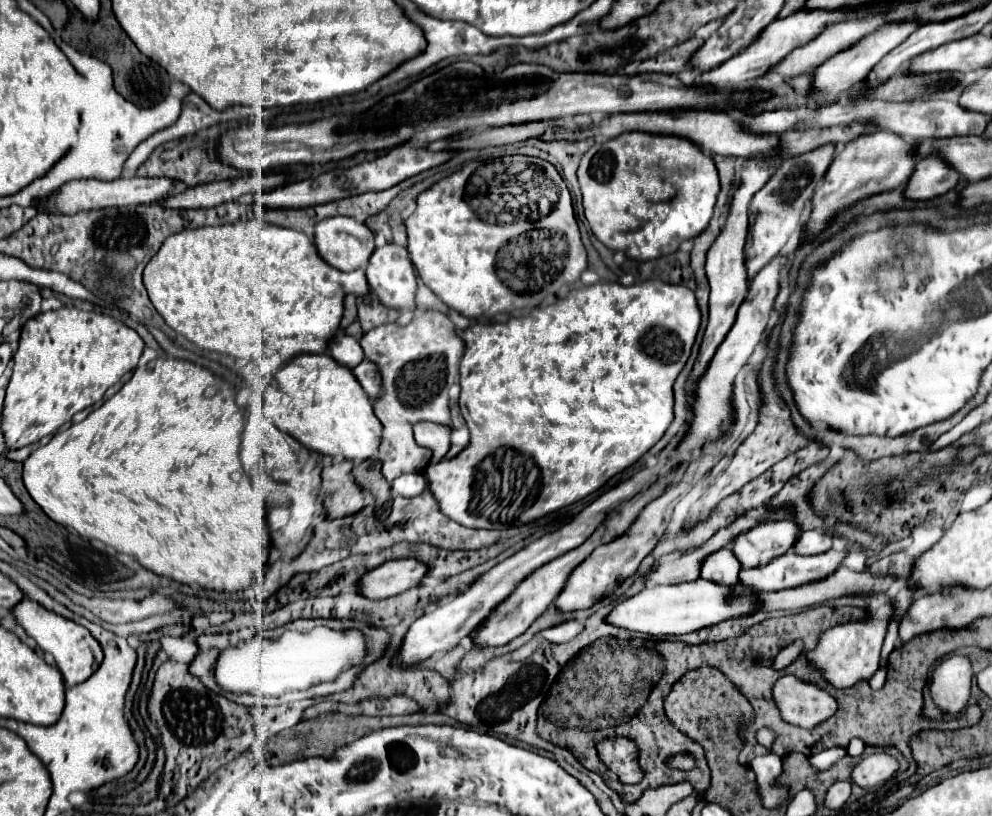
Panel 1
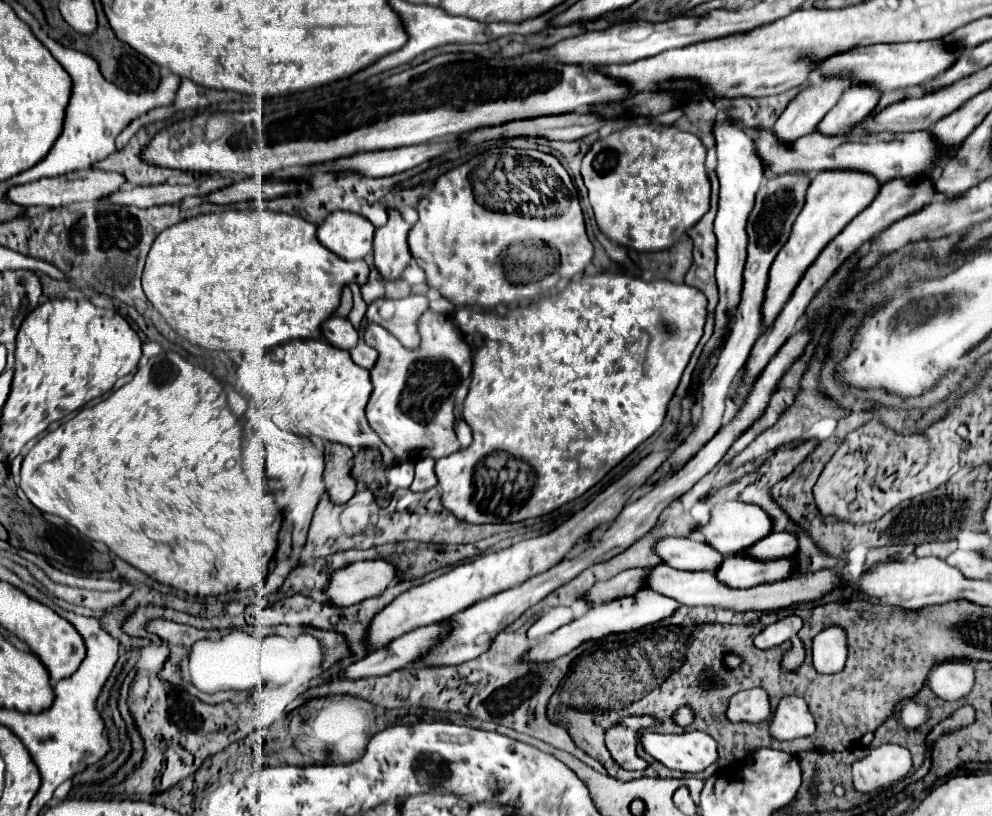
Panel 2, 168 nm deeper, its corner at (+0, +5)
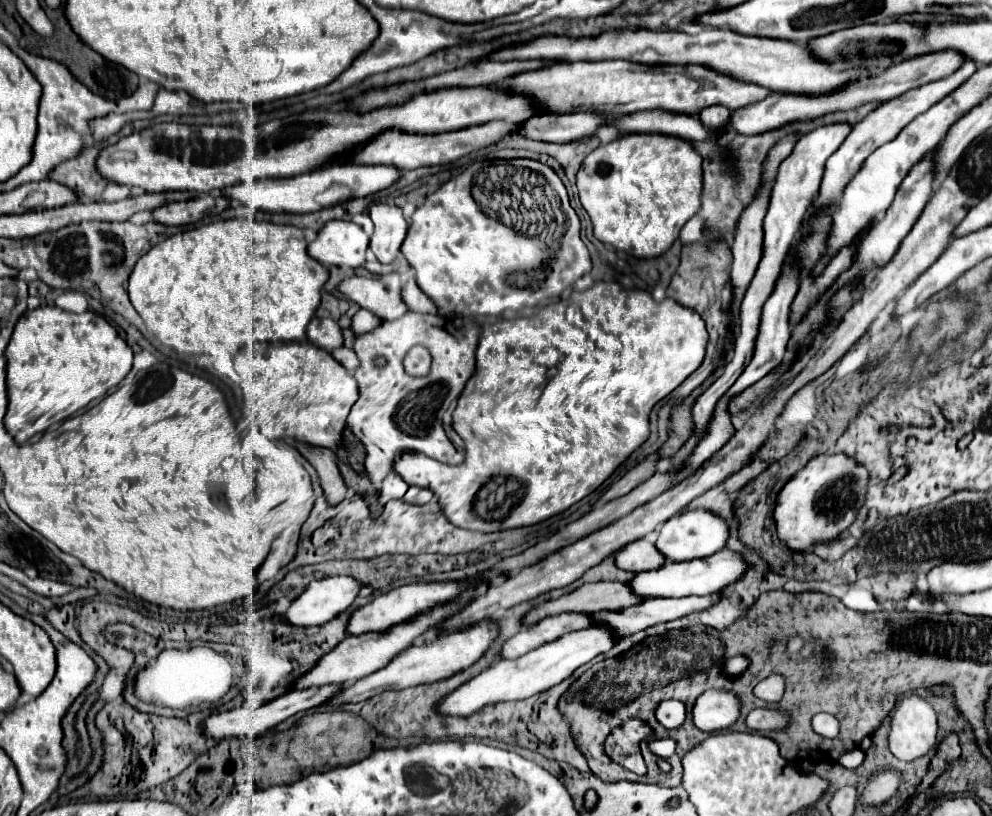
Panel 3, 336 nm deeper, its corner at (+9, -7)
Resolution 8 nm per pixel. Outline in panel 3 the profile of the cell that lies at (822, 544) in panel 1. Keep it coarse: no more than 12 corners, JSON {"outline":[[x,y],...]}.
{"outline":[[726,548],[640,572],[646,598],[704,596],[738,582],[748,564]]}

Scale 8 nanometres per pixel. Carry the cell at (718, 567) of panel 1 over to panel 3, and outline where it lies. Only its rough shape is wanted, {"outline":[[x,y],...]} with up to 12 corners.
{"outline":[[646,538],[624,546],[616,566],[628,572],[662,568],[666,556]]}

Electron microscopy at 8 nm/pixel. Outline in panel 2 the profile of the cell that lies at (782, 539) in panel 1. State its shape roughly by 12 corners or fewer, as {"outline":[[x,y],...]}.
{"outline":[[723,502],[695,530],[723,556],[771,532],[755,504]]}

